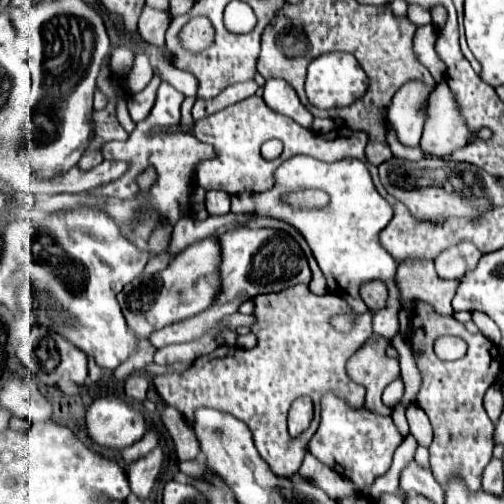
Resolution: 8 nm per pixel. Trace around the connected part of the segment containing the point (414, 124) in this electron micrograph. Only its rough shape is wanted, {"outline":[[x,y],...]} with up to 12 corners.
{"outline":[[408,81],[392,97],[390,125],[408,147],[420,143],[434,85]]}

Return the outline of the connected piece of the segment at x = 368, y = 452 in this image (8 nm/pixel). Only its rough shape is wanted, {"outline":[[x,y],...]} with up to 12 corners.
{"outline":[[320,397],[308,451],[358,489],[388,473],[392,417]]}

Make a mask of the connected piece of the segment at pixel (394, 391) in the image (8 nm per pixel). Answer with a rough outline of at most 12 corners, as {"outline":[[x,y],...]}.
{"outline":[[402,377],[384,389],[382,401],[388,407],[402,399]]}

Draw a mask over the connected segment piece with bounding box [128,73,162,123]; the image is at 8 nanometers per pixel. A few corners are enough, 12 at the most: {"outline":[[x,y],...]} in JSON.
{"outline":[[154,73],[144,91],[128,97],[134,123],[150,113],[160,75]]}

